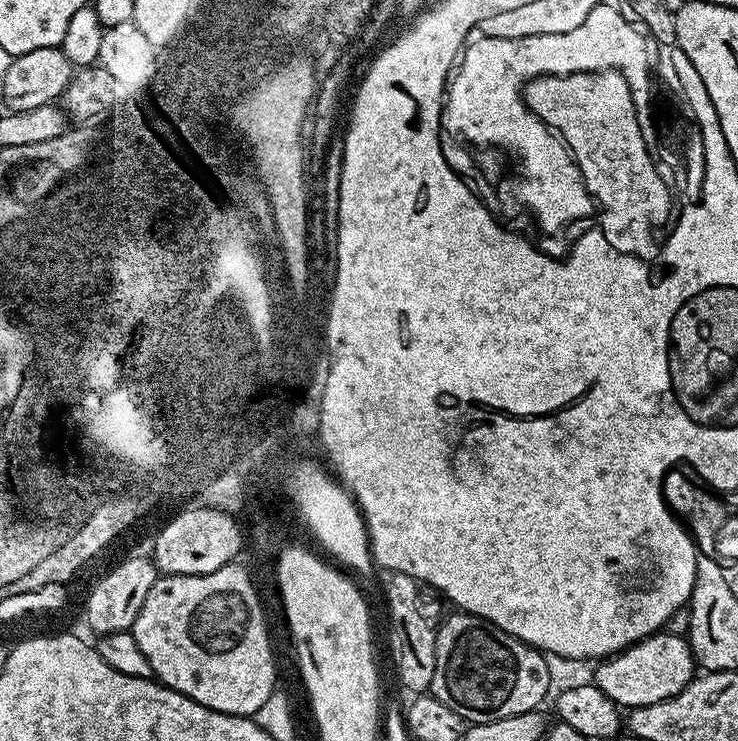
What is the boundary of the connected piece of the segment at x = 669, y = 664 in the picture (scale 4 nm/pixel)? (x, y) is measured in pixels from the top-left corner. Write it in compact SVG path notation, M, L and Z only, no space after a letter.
M661 630L632 644L623 652L599 661L595 668L596 687L604 691L617 706L631 710L674 698L693 680L698 665L692 654L692 646L685 637Z

